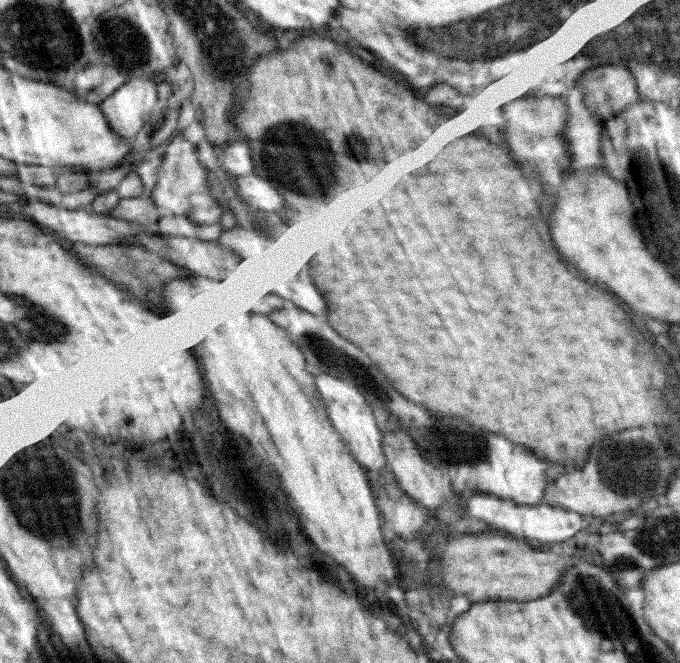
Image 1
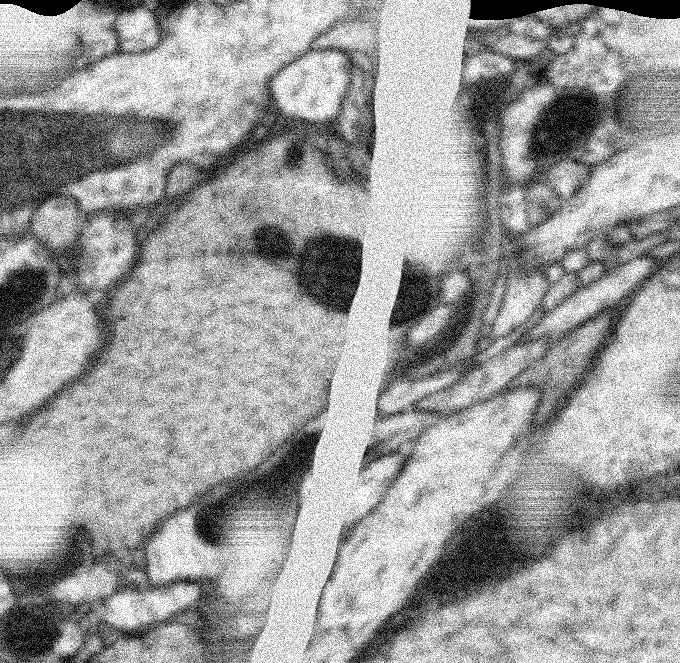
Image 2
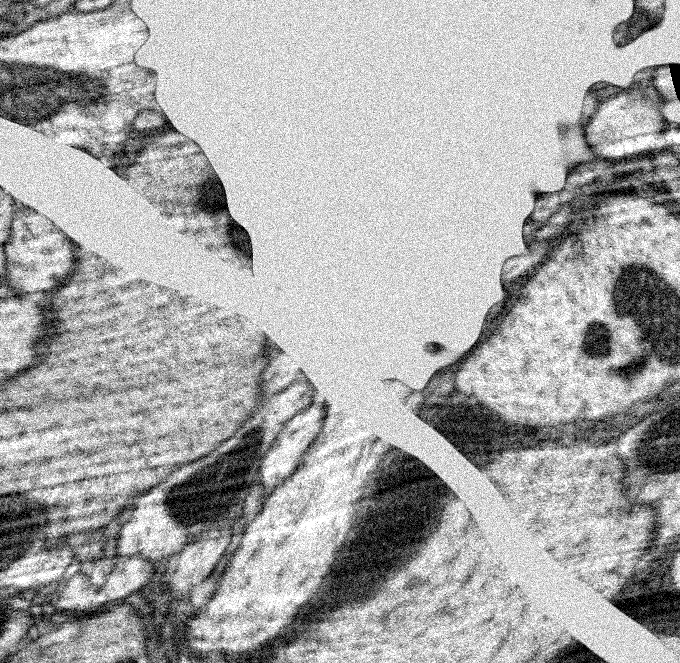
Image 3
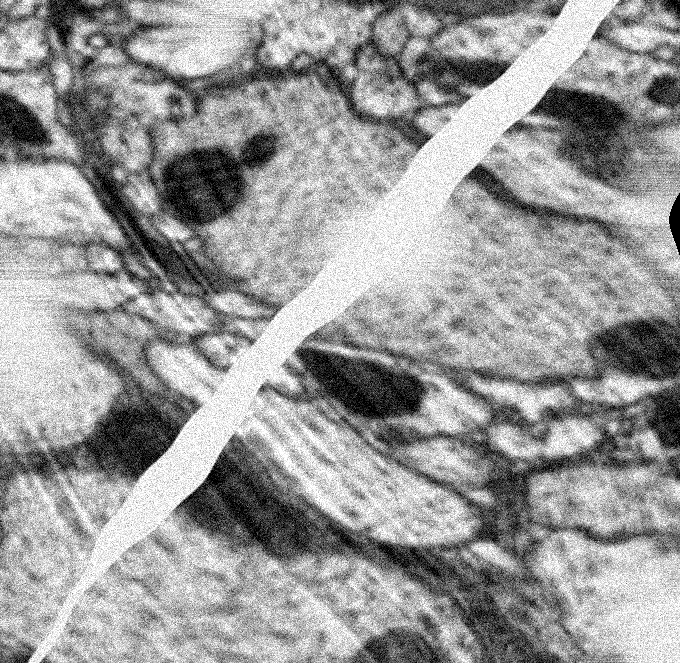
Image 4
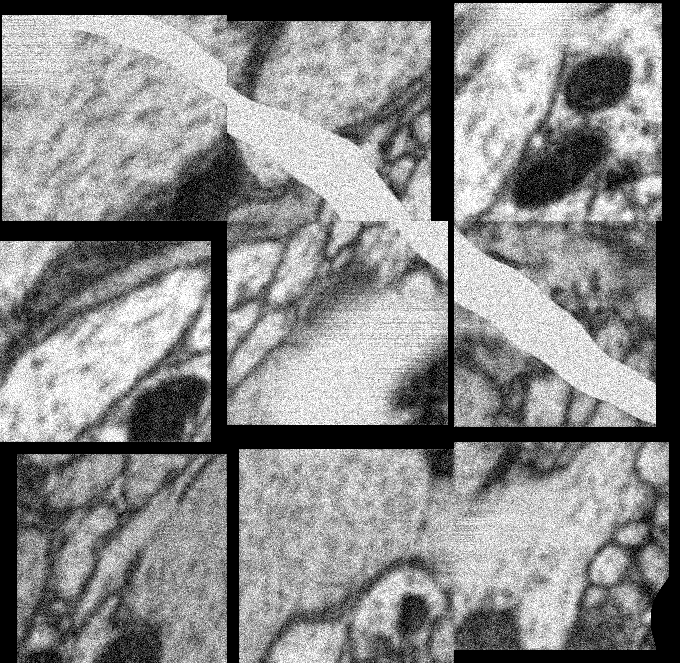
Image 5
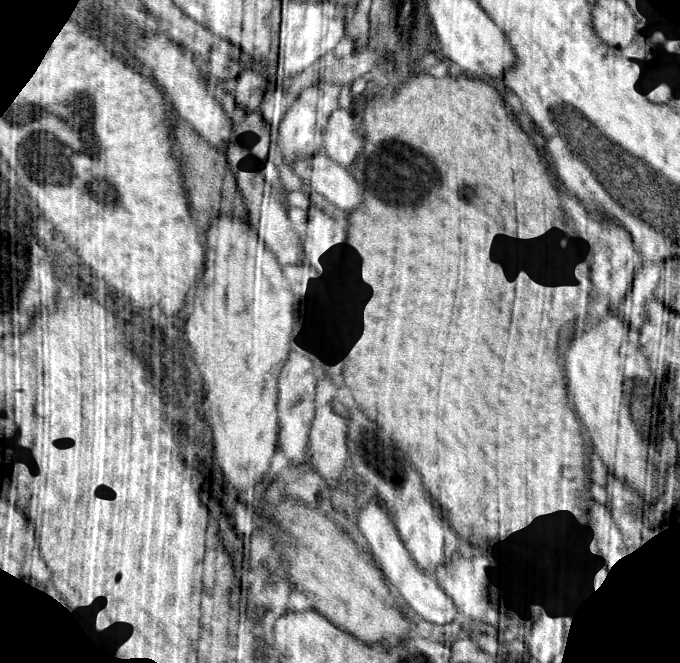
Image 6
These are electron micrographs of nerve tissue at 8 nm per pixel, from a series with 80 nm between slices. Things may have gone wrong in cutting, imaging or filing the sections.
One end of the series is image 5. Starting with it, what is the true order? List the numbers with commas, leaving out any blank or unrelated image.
5, 4, 3, 2, 1, 6

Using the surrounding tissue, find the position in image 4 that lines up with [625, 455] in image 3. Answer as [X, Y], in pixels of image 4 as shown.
[6, 513]

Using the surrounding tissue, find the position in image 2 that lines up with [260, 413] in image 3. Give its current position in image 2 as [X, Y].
[308, 424]

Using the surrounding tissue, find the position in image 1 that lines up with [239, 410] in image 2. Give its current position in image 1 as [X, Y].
[432, 343]

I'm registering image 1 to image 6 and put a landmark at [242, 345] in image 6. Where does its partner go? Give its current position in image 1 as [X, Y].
[273, 404]

